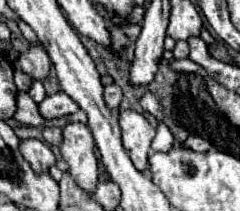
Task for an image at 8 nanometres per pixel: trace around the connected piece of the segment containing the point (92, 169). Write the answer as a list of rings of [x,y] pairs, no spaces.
[[[69,123],[63,129],[61,157],[69,165],[69,173],[75,183],[93,195],[97,187],[97,157],[95,157],[95,139],[87,125]]]

